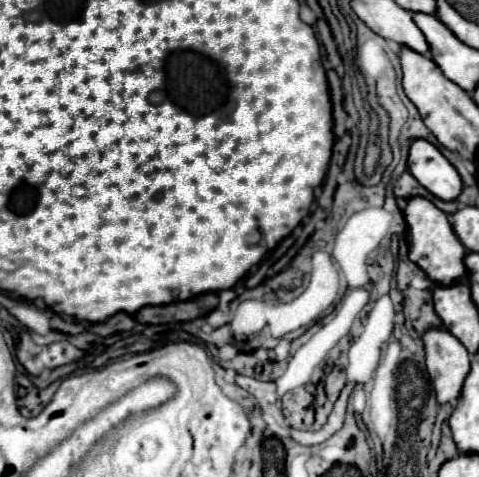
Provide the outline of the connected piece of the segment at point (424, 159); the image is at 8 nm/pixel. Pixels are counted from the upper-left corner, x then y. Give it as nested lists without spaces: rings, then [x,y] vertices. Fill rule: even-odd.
[[[414,139],[408,151],[408,171],[438,199],[456,199],[460,195],[460,175],[448,159],[426,139]]]

